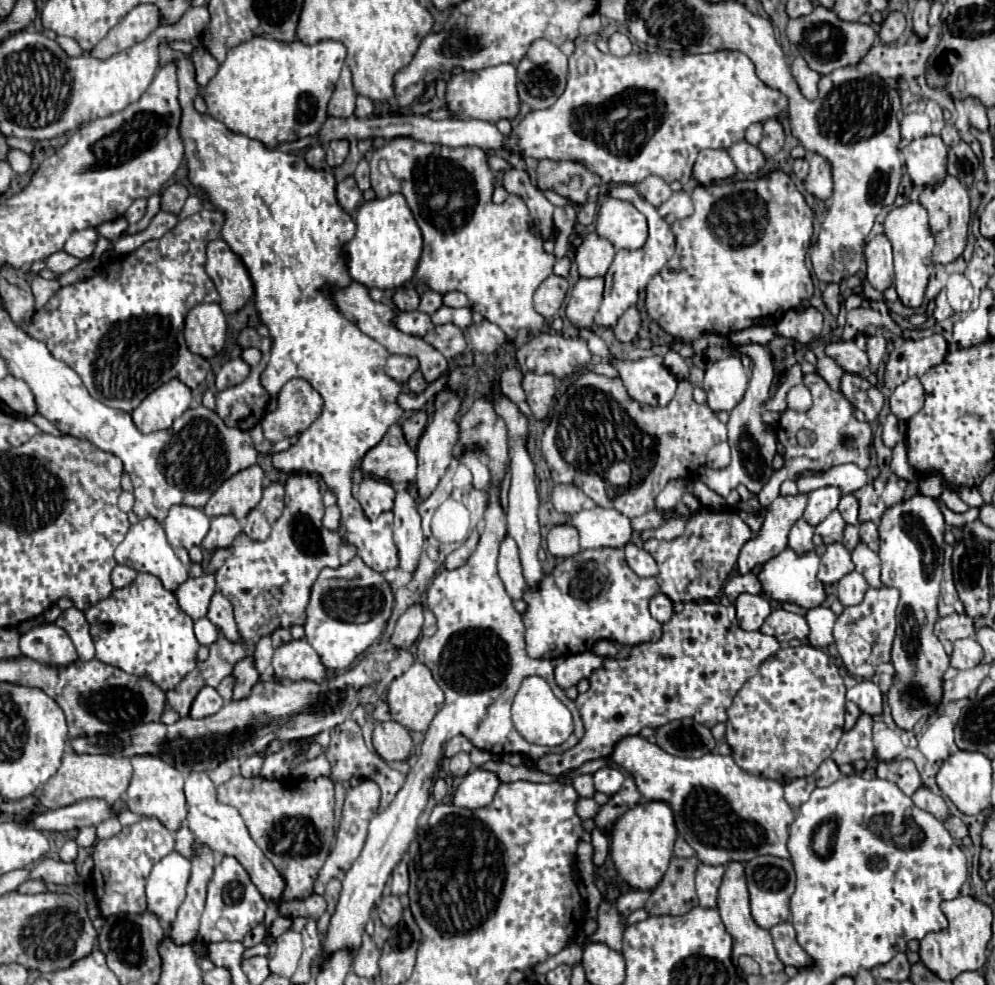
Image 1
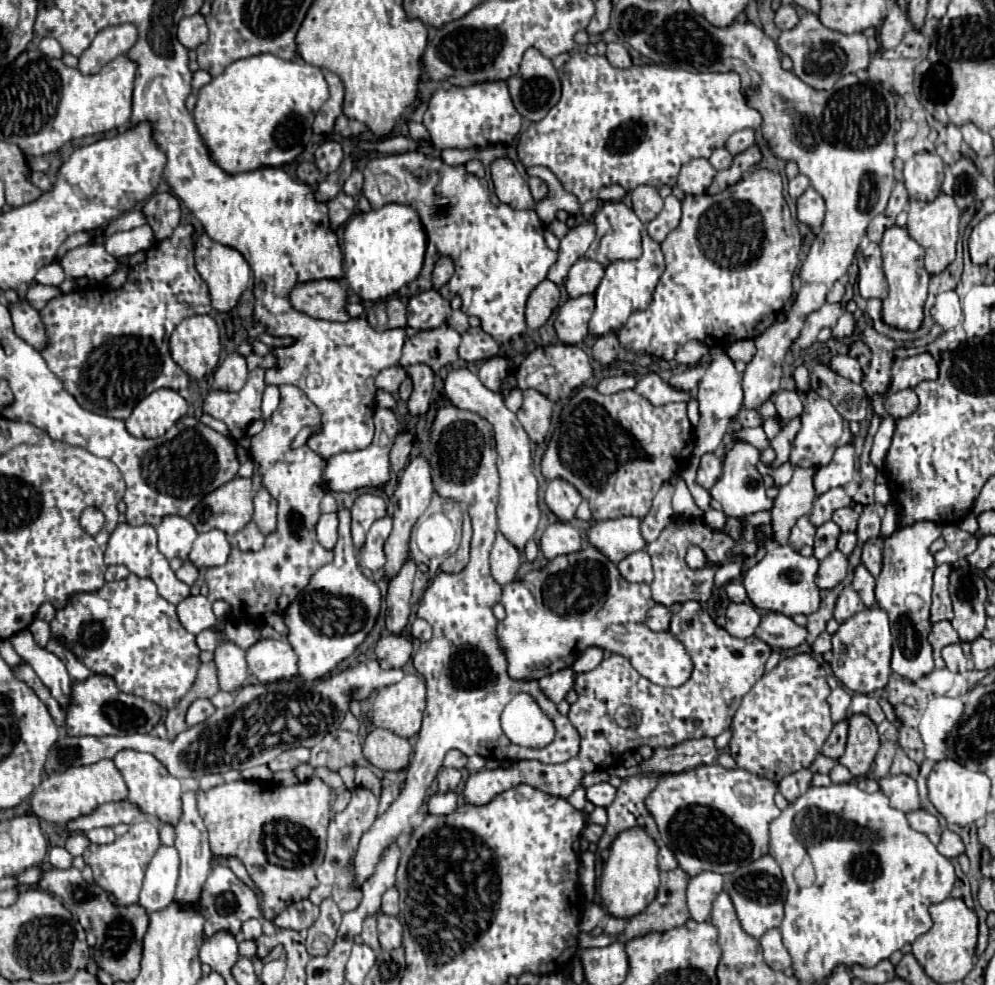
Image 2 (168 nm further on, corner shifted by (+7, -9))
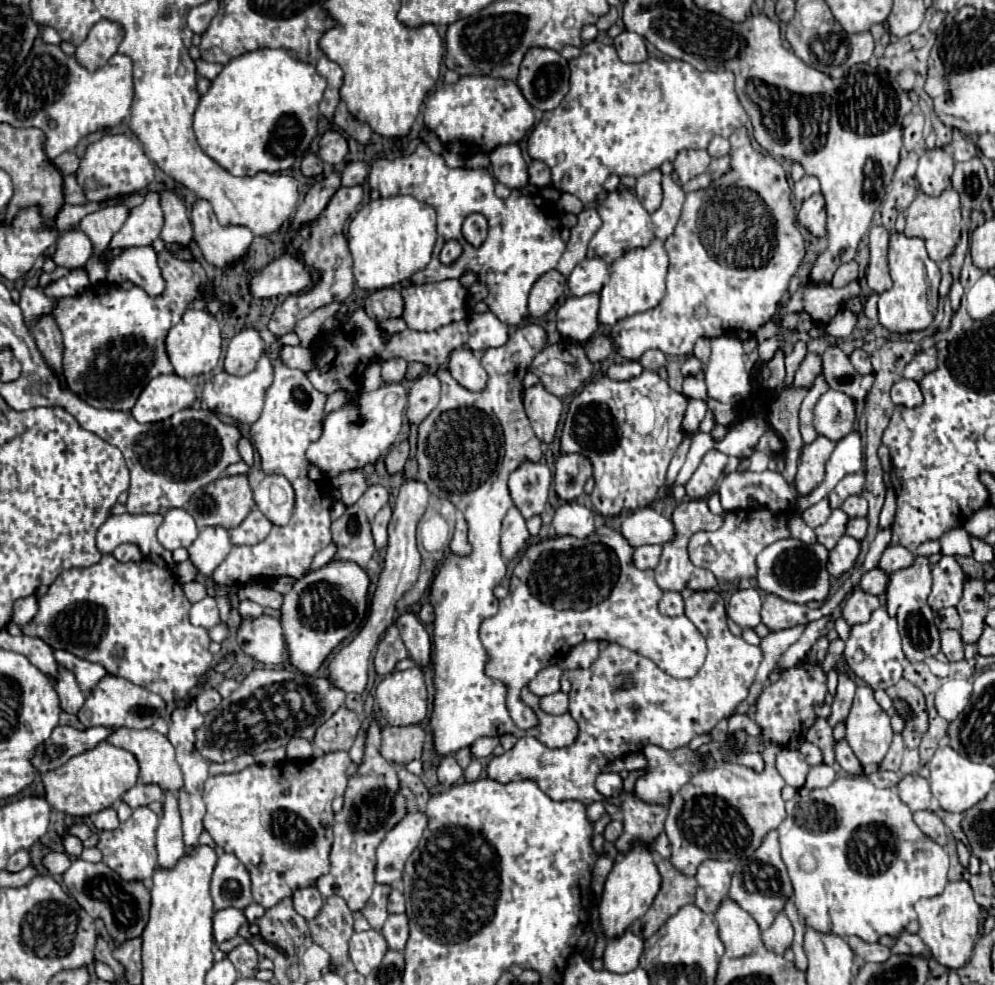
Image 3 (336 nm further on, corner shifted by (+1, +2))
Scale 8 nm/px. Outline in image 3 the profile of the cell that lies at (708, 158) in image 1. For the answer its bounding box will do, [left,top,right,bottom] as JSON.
[673,149,711,183]

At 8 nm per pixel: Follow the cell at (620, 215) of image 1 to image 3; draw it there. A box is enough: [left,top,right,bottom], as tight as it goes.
[587,187,655,263]

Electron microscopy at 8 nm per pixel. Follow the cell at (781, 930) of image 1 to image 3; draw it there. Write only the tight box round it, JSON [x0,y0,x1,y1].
[763,913,793,955]

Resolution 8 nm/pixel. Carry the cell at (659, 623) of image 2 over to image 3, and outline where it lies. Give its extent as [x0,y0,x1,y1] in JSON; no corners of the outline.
[659,593,683,617]

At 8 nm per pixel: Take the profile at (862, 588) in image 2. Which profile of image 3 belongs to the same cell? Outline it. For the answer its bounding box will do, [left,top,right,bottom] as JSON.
[861,567,887,595]

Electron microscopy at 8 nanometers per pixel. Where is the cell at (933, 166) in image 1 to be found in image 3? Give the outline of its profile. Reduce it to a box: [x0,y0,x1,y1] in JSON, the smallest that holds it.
[915,149,953,197]

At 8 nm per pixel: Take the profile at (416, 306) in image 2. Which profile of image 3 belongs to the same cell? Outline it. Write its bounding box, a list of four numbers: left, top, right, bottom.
[401,279,467,331]

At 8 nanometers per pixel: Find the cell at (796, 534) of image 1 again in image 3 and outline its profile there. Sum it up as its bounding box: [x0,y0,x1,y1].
[801,499,831,529]

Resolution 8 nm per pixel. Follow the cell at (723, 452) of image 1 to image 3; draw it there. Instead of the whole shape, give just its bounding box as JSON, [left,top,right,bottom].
[685,449,729,499]

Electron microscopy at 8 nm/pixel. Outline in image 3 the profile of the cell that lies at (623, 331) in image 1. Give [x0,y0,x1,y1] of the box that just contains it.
[585,335,615,363]

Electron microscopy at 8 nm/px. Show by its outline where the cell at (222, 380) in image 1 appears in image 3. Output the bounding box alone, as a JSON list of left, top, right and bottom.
[225,329,265,377]

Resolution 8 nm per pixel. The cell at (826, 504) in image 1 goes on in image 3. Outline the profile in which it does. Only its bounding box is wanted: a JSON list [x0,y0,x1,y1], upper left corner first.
[829,473,865,509]

